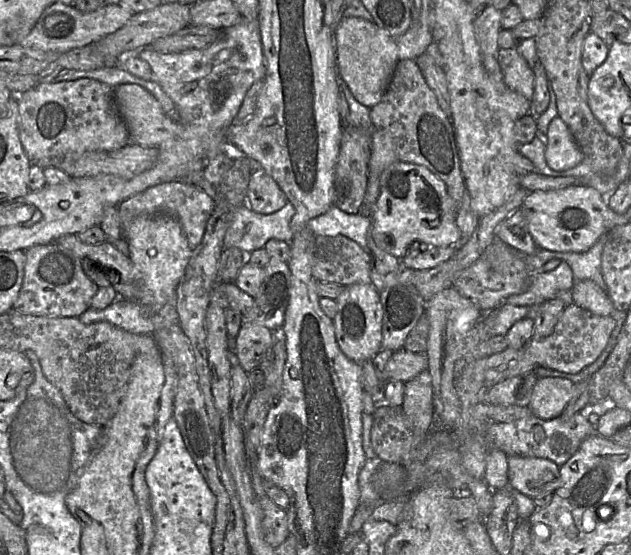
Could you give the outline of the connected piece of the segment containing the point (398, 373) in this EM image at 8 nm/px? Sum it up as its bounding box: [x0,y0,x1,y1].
[385,347,428,383]

